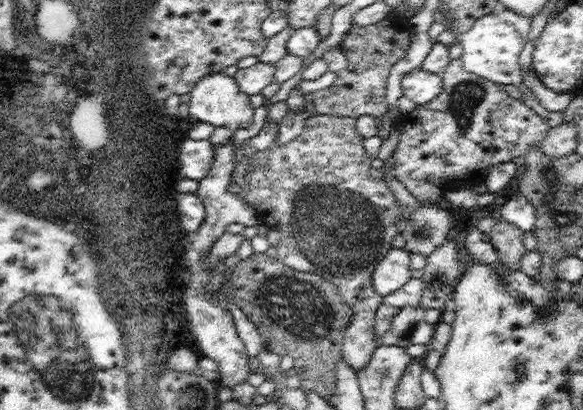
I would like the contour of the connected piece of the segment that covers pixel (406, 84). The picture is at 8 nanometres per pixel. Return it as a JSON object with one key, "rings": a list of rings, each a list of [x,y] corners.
{"rings":[[[416,69],[402,77],[402,95],[414,101],[418,107],[430,103],[440,93],[442,93],[442,75]]]}

